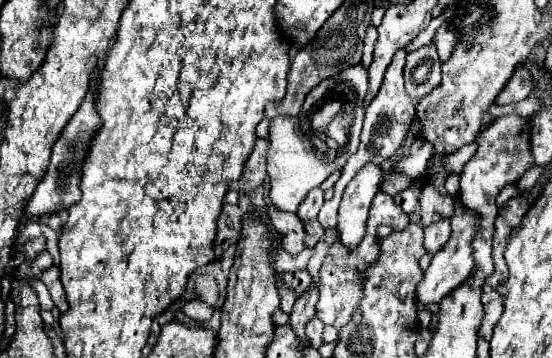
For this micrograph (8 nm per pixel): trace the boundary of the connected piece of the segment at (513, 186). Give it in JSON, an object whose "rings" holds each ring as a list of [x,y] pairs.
{"rings":[[[510,182],[500,194],[498,194],[498,198],[496,198],[496,204],[498,204],[498,210],[502,208],[502,204],[506,204],[512,196],[518,196],[520,194],[520,188],[518,188],[518,182]]]}

